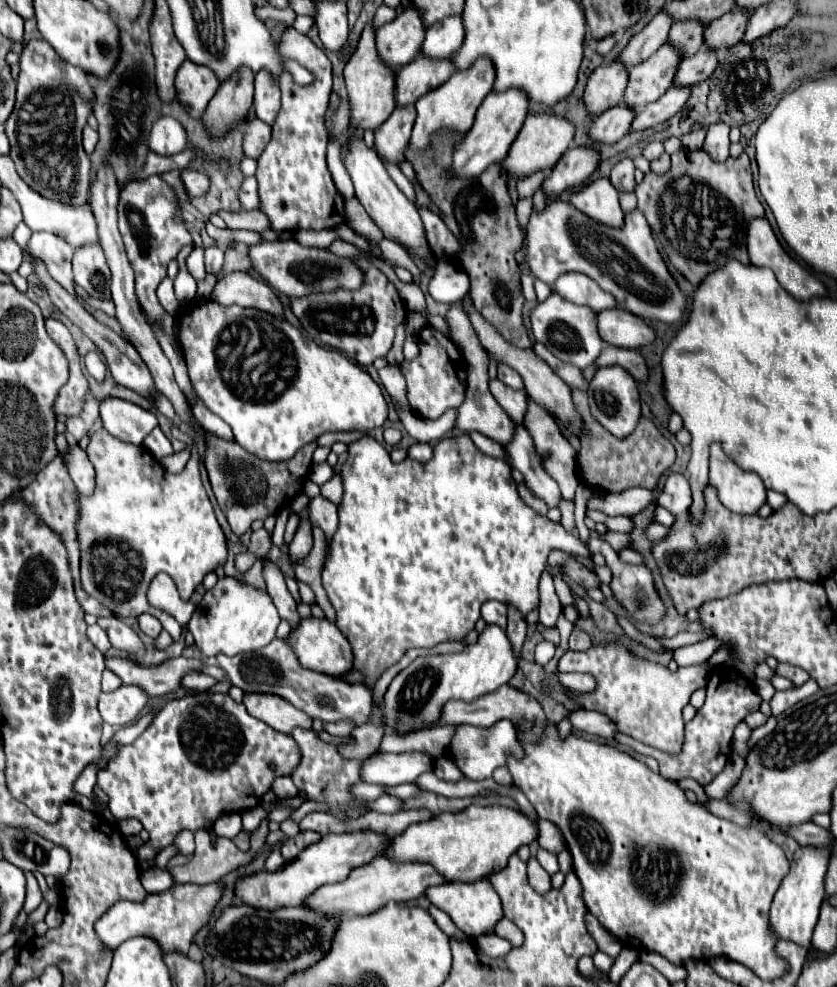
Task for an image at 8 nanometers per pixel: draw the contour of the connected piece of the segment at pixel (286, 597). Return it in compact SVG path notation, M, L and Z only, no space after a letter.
M265 563L263 567L263 577L267 581L267 593L271 595L277 611L279 611L279 617L285 619L289 625L291 625L291 631L299 627L299 613L297 613L297 603L293 599L293 595L289 593L287 585L285 585L285 579L281 575L281 571L273 565L273 563Z

